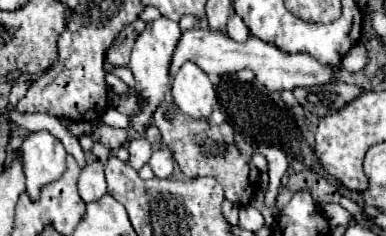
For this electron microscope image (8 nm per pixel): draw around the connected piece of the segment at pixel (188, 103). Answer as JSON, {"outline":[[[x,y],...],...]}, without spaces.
{"outline":[[[184,63],[172,81],[172,97],[178,109],[196,119],[208,119],[216,105],[216,91],[208,75],[196,63]]]}

